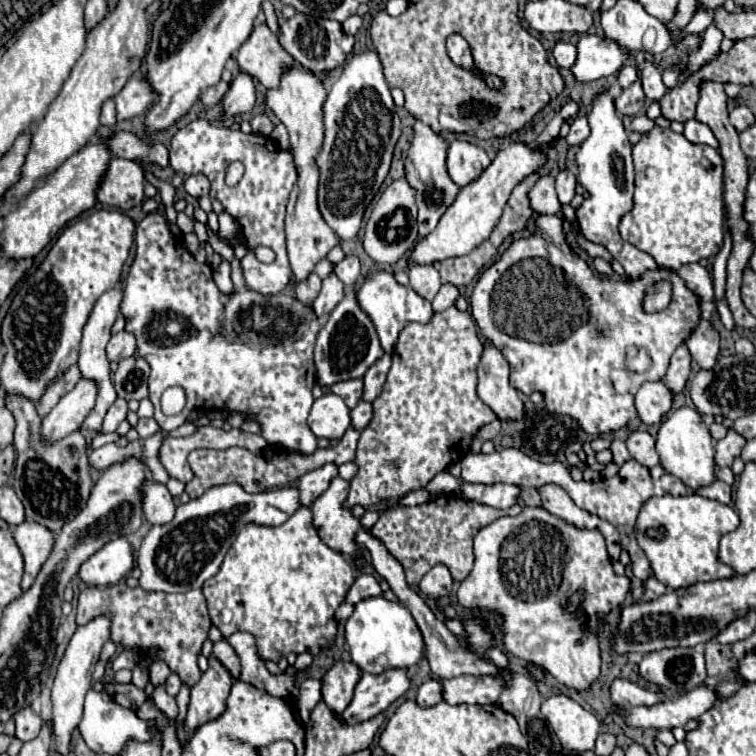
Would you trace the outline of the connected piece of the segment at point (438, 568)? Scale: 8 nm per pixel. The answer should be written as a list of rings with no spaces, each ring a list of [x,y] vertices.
[[[436,564],[420,582],[420,590],[430,598],[448,596],[452,590],[452,576],[444,564]]]

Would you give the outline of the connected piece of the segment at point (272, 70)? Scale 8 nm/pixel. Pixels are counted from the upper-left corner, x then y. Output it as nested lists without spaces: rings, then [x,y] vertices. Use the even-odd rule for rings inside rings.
[[[264,20],[256,22],[250,38],[240,46],[236,60],[244,72],[258,78],[266,88],[276,88],[284,68],[302,68],[288,56],[288,52],[284,52],[284,48],[280,48],[278,38],[270,32]]]

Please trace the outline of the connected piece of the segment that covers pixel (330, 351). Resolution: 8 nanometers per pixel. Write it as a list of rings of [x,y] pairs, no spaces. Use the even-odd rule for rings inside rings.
[[[356,288],[348,290],[342,298],[342,302],[330,312],[326,324],[318,332],[316,348],[314,348],[314,364],[316,364],[316,376],[318,384],[322,388],[330,388],[336,382],[350,380],[350,378],[362,378],[364,372],[384,354],[376,328],[370,320],[370,316],[360,308],[356,300]]]

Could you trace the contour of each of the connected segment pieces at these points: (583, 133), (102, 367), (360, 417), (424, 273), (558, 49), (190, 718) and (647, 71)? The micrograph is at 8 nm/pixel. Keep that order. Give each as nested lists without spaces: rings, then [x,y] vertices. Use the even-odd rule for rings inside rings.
[[[576,116],[570,124],[566,142],[568,142],[568,146],[580,146],[586,138],[588,138],[588,120],[586,120],[586,116]]]
[[[112,288],[108,292],[104,292],[100,296],[100,300],[96,302],[92,314],[90,314],[90,320],[84,328],[84,338],[82,338],[82,346],[80,346],[80,358],[78,358],[78,368],[80,368],[80,374],[82,378],[88,378],[88,380],[94,380],[96,386],[98,386],[98,396],[96,396],[96,404],[94,408],[88,412],[82,428],[86,430],[100,430],[102,428],[102,420],[106,416],[106,410],[112,406],[112,402],[116,400],[116,390],[110,382],[110,362],[108,358],[104,356],[104,344],[108,344],[110,340],[110,328],[118,316],[118,306],[120,306],[120,288]]]
[[[360,400],[360,404],[356,404],[352,410],[350,410],[350,426],[356,428],[356,430],[364,430],[370,420],[372,420],[372,404],[370,402],[364,402]]]
[[[414,266],[410,268],[410,286],[426,300],[432,300],[440,290],[442,282],[434,266]]]
[[[556,42],[556,46],[552,48],[552,56],[554,56],[558,66],[570,68],[572,60],[576,60],[576,48],[568,42]]]
[[[210,658],[210,668],[202,674],[200,682],[190,688],[190,704],[186,716],[186,734],[192,736],[196,728],[208,720],[216,720],[224,708],[226,698],[232,688],[230,672],[216,660]]]
[[[646,60],[642,68],[642,86],[644,86],[644,94],[648,100],[658,102],[666,94],[666,86],[662,84],[660,70],[650,60]]]

